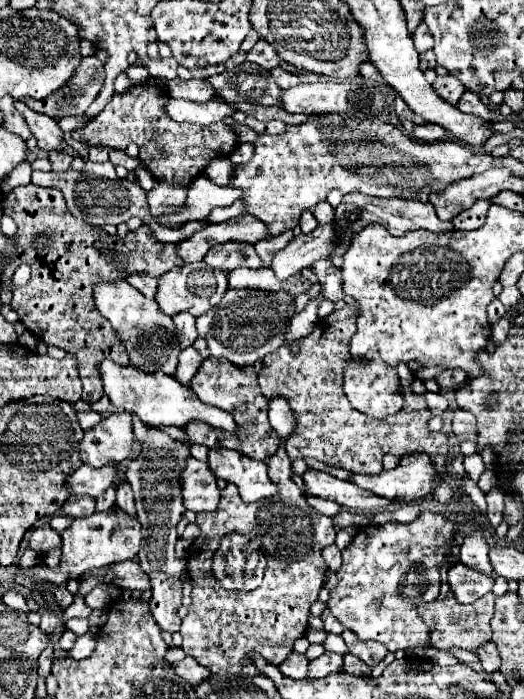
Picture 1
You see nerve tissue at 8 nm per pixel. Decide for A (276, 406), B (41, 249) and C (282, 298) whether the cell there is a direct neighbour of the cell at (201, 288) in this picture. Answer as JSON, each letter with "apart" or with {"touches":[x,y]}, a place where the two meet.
{"A":"apart","B":{"touches":[169,269]},"C":{"touches":[215,304]}}

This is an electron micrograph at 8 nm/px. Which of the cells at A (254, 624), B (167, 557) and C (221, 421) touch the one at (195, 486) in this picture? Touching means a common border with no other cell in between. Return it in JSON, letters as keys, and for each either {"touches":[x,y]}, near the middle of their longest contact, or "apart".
{"A":{"touches":[217,506]},"B":{"touches":[180,485]},"C":"apart"}

